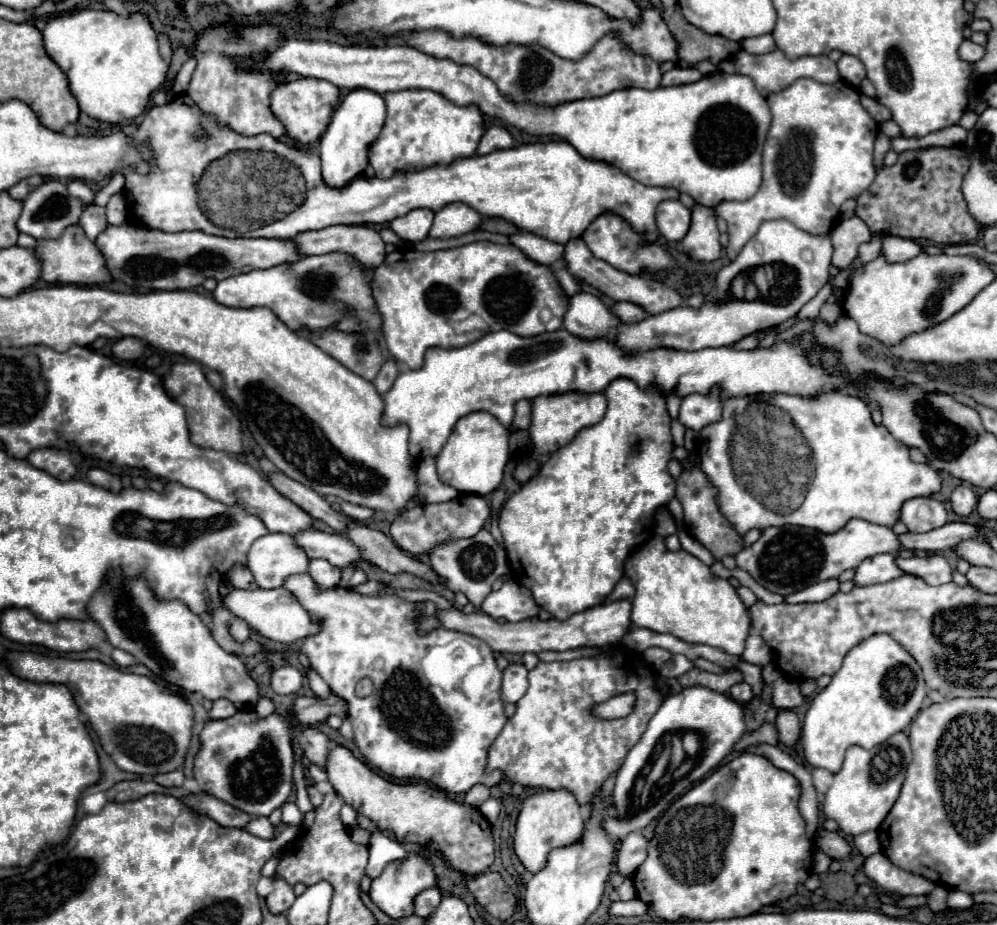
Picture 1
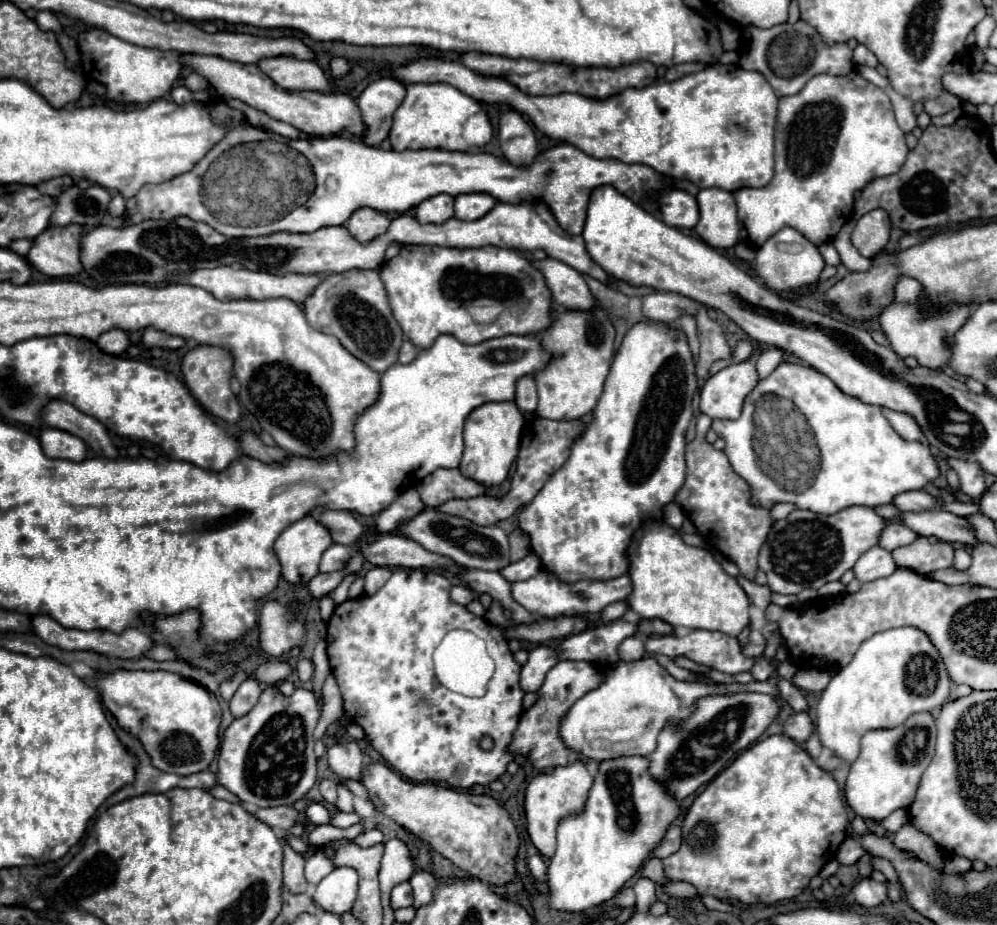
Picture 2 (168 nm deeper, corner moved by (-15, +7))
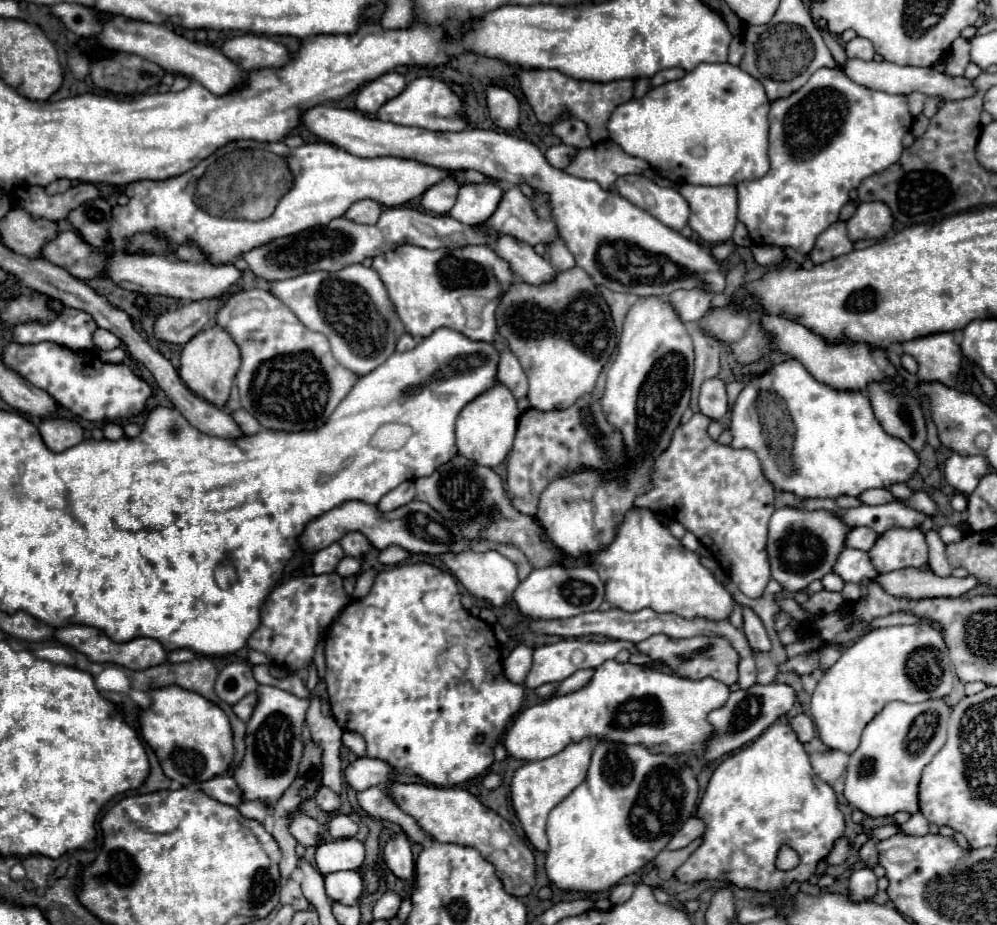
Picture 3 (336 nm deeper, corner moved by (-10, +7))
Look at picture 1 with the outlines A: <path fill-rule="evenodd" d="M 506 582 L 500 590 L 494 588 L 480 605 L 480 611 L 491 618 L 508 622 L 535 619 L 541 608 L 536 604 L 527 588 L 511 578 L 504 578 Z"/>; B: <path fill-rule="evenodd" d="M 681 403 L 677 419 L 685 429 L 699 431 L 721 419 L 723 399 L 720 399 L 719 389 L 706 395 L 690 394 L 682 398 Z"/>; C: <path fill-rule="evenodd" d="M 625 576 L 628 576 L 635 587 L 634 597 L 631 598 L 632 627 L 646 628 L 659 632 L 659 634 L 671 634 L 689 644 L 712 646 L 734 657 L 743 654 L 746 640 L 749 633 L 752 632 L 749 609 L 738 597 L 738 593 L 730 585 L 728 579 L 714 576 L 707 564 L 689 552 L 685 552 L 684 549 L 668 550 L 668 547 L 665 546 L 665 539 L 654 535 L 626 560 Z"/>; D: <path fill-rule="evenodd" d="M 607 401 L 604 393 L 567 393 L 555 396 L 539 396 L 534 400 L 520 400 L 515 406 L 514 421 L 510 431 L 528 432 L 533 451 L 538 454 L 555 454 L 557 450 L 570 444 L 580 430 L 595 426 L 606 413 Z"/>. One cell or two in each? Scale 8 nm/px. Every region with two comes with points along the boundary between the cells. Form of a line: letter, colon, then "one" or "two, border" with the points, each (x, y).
A: one
B: one
C: one
D: two, border (531, 401), (531, 426), (526, 430)

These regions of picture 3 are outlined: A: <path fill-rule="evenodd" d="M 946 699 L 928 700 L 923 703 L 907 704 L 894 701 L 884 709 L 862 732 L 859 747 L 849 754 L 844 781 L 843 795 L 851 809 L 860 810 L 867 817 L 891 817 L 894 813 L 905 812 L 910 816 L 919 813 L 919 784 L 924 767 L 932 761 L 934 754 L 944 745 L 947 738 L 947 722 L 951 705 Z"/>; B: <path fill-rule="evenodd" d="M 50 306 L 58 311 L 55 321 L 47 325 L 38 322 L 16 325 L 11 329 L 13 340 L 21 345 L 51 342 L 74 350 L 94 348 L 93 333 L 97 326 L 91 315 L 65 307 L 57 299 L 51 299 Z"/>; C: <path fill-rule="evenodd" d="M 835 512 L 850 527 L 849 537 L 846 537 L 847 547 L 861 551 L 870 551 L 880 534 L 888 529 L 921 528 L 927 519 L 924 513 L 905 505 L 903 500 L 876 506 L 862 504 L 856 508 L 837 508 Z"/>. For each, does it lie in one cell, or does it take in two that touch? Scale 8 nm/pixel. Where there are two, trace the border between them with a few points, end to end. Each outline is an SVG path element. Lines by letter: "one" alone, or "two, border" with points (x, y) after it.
A: one
B: one
C: two, border (850, 528), (862, 525), (868, 526), (879, 534)

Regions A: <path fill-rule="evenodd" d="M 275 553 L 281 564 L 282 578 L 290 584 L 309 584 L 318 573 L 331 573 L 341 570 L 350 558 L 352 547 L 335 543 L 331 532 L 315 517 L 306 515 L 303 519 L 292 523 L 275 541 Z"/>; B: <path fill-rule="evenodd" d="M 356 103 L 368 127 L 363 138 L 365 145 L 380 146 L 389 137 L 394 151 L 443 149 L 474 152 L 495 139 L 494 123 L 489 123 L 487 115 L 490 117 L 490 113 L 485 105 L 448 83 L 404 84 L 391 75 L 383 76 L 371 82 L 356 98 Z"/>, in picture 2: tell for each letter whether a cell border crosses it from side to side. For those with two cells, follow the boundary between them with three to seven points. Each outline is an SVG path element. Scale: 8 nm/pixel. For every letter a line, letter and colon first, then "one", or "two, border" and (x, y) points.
A: two, border (333, 541), (320, 557), (318, 562), (319, 572)
B: two, border (406, 84), (404, 96), (392, 113), (392, 123), (388, 136)

